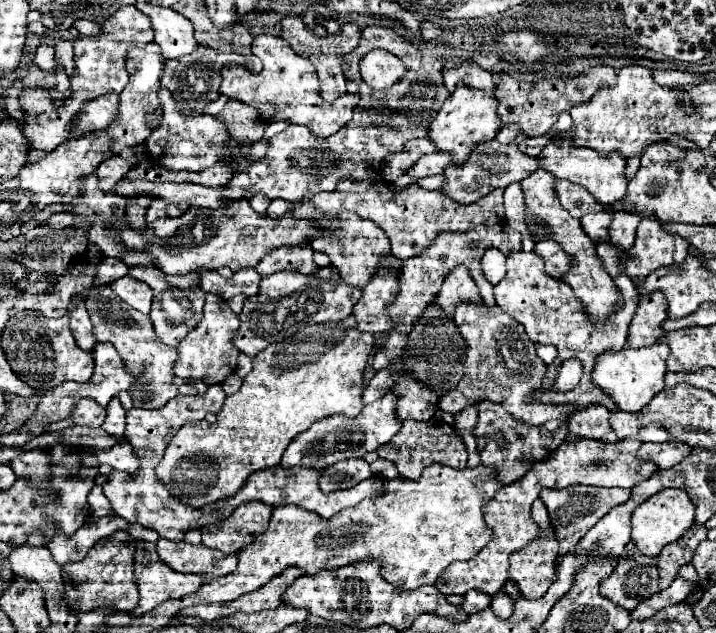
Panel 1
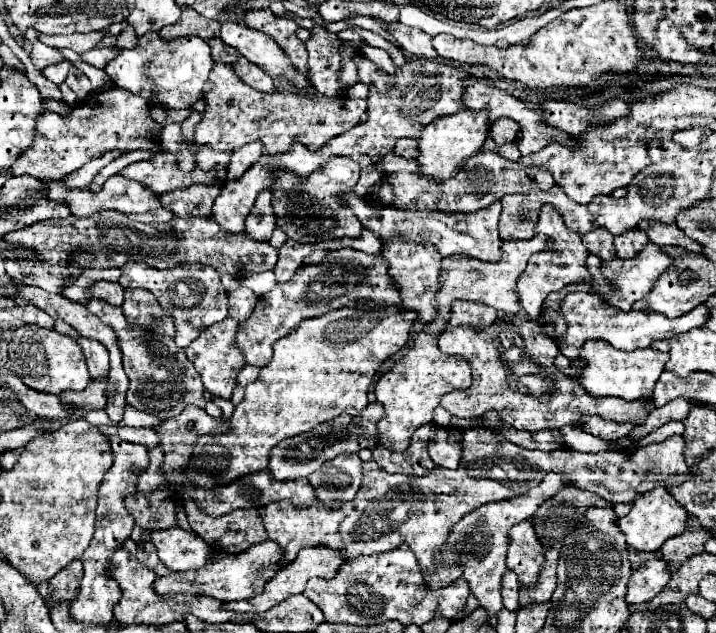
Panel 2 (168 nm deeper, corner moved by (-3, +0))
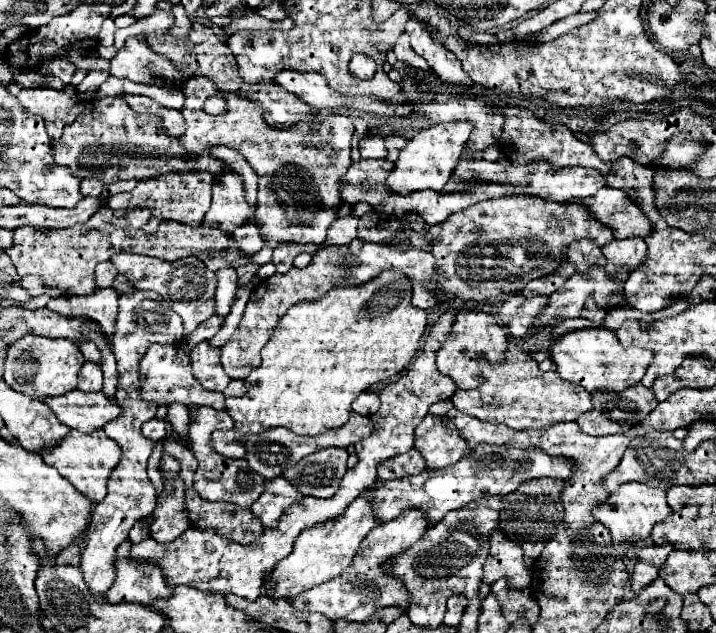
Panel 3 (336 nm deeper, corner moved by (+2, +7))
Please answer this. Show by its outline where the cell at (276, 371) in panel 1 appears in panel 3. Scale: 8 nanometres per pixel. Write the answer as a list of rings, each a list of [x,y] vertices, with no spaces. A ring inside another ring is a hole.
[[[389,269],[359,287],[333,287],[315,301],[301,301],[293,305],[279,321],[269,345],[265,345],[261,351],[263,363],[245,379],[249,387],[247,395],[225,401],[235,427],[231,431],[213,433],[213,447],[217,453],[241,459],[245,455],[241,437],[261,433],[271,427],[287,427],[299,435],[317,435],[345,425],[351,413],[351,403],[357,399],[357,395],[405,371],[419,351],[419,341],[427,329],[427,313],[413,307],[411,293],[413,283],[401,271]]]

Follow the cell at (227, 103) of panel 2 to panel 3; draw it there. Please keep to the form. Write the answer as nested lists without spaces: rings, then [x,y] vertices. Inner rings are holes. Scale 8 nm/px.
[[[193,77],[183,85],[185,105],[181,115],[187,131],[179,137],[181,145],[191,153],[199,153],[213,145],[237,149],[259,177],[259,197],[255,225],[263,241],[275,249],[279,243],[315,243],[337,217],[339,177],[351,165],[353,121],[343,115],[323,117],[321,125],[297,125],[293,129],[269,129],[261,121],[261,105],[221,93],[229,103],[225,115],[207,115],[201,105],[207,97],[219,95],[205,77]]]

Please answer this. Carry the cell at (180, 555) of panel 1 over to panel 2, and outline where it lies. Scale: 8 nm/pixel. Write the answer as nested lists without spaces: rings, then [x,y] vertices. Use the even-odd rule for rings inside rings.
[[[170,528],[170,532],[152,532],[152,544],[158,550],[158,558],[166,568],[176,572],[198,570],[212,562],[216,552],[198,534],[184,532],[182,528]]]

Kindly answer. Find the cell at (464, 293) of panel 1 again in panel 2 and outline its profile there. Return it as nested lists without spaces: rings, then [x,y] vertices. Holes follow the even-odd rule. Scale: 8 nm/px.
[[[454,300],[450,310],[450,320],[446,326],[474,326],[486,328],[498,320],[498,312],[486,304],[468,302],[468,300]]]

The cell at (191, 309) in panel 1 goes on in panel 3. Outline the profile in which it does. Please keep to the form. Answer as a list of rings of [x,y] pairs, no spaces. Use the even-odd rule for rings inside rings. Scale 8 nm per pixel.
[[[117,253],[111,257],[113,265],[119,269],[119,273],[129,275],[131,281],[137,281],[137,289],[151,289],[157,291],[165,301],[169,301],[171,309],[183,319],[185,335],[195,331],[205,319],[209,319],[215,313],[215,287],[217,277],[213,271],[205,267],[201,259],[197,261],[175,261],[167,263],[153,257],[133,255],[133,253]]]

